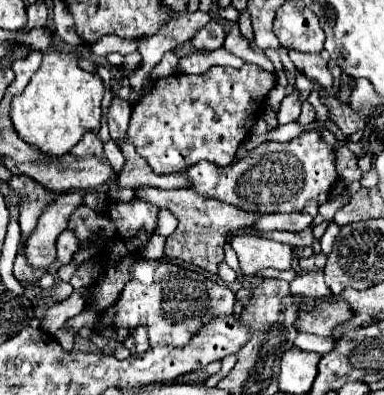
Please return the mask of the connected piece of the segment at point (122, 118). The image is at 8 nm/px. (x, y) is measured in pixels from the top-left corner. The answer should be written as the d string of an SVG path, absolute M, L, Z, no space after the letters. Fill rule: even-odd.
M114 98L108 110L108 122L110 122L110 136L116 144L124 144L128 140L128 120L130 120L130 104L122 98Z

